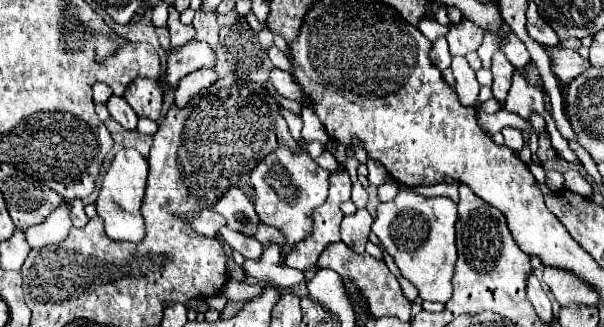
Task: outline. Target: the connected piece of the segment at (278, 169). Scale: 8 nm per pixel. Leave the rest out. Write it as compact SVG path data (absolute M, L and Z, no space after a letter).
M299 144L299 152L293 154L291 150L279 148L277 152L269 154L257 168L251 172L251 184L255 188L255 210L261 218L261 222L277 228L285 236L285 246L281 246L281 262L297 246L301 240L305 240L313 230L313 212L317 206L321 206L327 198L327 186L329 176L333 172L323 170L307 156L303 150L305 144Z

